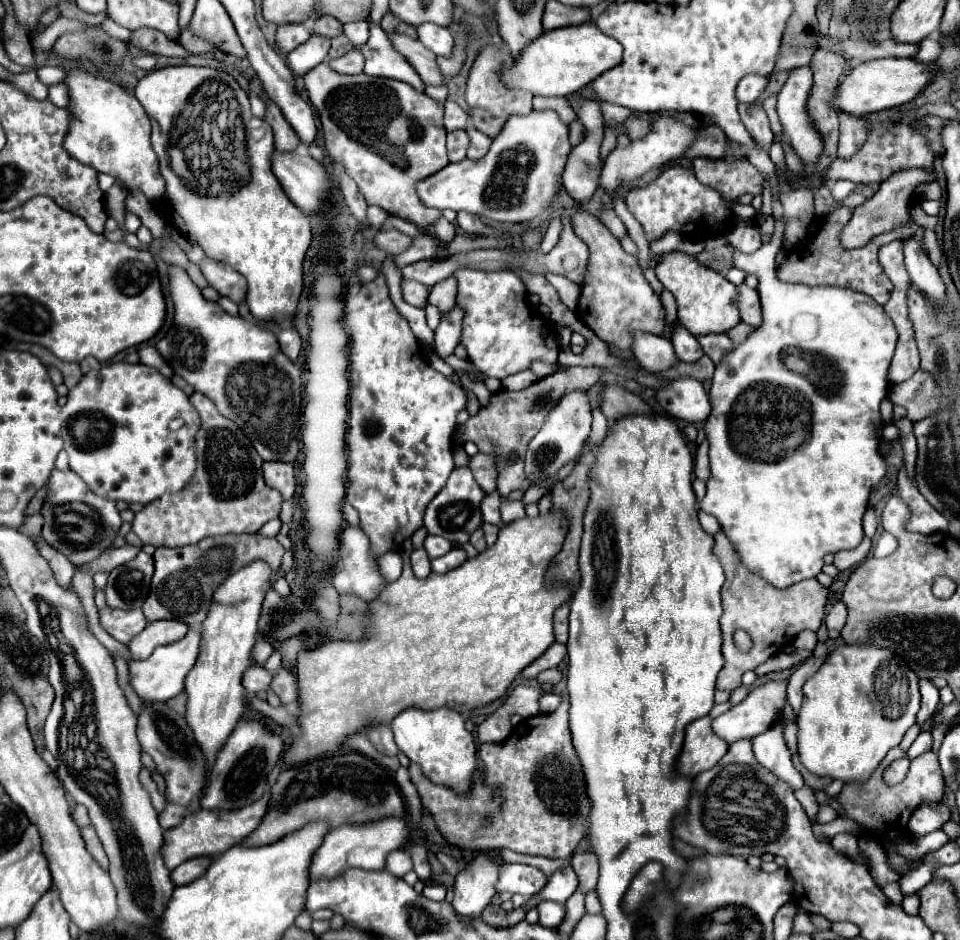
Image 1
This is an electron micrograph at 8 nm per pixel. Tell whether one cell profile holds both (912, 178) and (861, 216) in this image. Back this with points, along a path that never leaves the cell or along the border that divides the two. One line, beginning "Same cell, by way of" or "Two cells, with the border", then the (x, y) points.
Same cell, by way of (885, 195)

